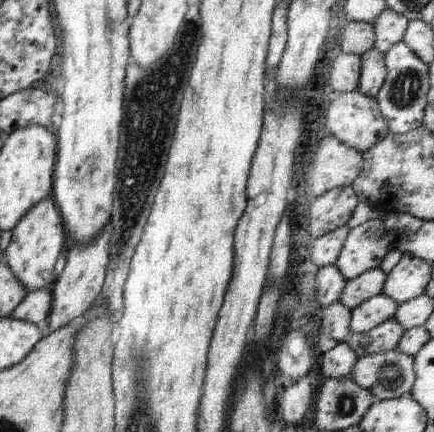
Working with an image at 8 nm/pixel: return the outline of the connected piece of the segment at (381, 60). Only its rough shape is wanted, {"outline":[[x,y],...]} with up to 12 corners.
{"outline":[[360,54],[357,91],[376,99],[387,69],[384,54]]}

